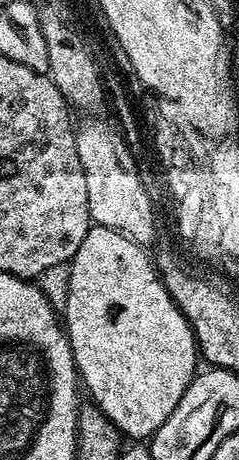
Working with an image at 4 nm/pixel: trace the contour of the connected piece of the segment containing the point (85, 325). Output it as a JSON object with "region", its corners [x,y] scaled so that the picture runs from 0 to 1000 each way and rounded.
{"region":[[[410,489],[385,491],[356,515],[356,524],[339,524],[339,541],[322,541],[322,550],[301,559],[289,574],[297,600],[289,602],[289,646],[272,670],[272,683],[280,683],[280,693],[272,685],[272,717],[280,739],[297,746],[297,765],[314,778],[326,822],[339,826],[343,839],[351,833],[364,839],[368,854],[397,865],[393,883],[427,893],[448,904],[452,915],[527,952],[536,946],[536,957],[548,959],[628,957],[649,935],[699,913],[707,898],[724,898],[724,889],[741,889],[741,872],[757,872],[774,846],[824,813],[816,728],[799,722],[778,689],[753,680],[749,665],[715,650],[715,639],[686,628],[678,604],[657,596],[657,580],[636,557],[628,563],[598,546],[611,543],[586,530],[556,526],[548,520],[527,520],[498,502]]]}

